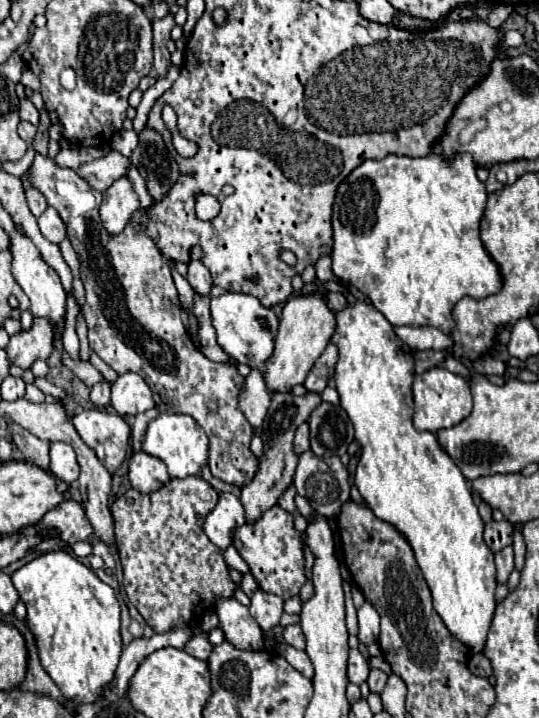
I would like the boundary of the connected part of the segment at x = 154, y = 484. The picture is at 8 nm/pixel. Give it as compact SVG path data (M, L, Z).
M138 451L130 457L128 479L130 485L140 493L152 493L158 487L162 487L170 479L170 475L162 459L154 459L154 455L146 455L144 451Z

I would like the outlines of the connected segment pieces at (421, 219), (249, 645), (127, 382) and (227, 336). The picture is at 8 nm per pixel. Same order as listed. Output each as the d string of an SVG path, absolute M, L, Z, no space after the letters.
M428 153L426 157L400 157L400 155L386 155L384 159L368 159L362 165L358 165L338 187L334 211L332 211L332 227L334 227L334 251L332 251L332 271L338 279L348 281L352 287L356 287L360 293L364 293L372 305L392 323L392 325L432 325L442 329L444 333L450 333L452 323L452 309L462 297L474 297L484 299L488 295L494 295L502 287L498 265L492 261L492 257L486 253L482 241L480 241L480 219L486 207L486 189L484 183L476 177L476 163L470 153L456 153L452 157L444 157L438 153Z
M234 597L216 599L214 611L218 613L220 627L232 645L250 651L258 651L264 647L262 629L258 627L256 619L248 613L248 607L244 607L240 601L236 601Z
M124 373L112 383L112 407L118 415L136 415L152 409L156 403L152 399L152 389L146 385L142 375Z
M226 291L218 297L212 297L210 315L212 315L212 327L216 329L216 341L222 347L222 351L236 363L262 369L264 361L274 351L274 339L278 333L276 313L272 309L262 307L262 303L254 295Z

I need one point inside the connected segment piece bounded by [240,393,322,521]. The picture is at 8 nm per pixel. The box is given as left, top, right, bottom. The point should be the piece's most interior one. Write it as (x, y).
(276, 469)

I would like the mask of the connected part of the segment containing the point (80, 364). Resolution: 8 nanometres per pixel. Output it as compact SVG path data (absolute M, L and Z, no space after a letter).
M69 355L65 356L64 366L72 369L73 372L90 388L96 383L105 380L101 373L97 371L89 361L73 360Z

